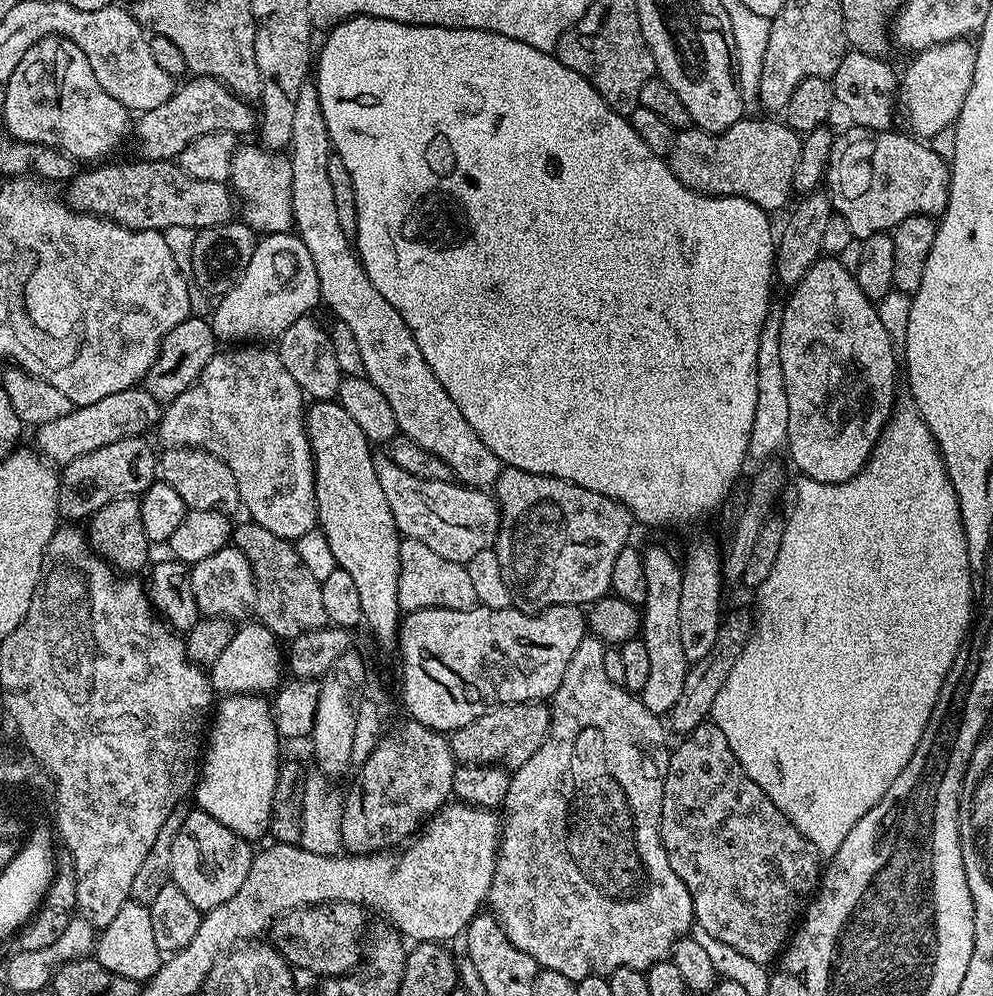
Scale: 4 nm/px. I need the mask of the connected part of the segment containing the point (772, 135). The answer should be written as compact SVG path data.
M742 118L738 122L734 122L734 126L730 126L724 132L704 132L702 129L695 126L689 126L683 130L677 131L672 138L672 148L668 151L666 157L668 168L678 178L678 182L685 184L690 190L702 192L705 196L737 196L738 198L746 198L750 202L754 202L754 206L758 206L764 212L775 214L788 199L794 196L792 183L794 182L794 170L798 166L798 154L800 153L800 142L802 139L801 133L796 132L788 127L787 123L781 122L776 118L768 118L772 120L748 120Z

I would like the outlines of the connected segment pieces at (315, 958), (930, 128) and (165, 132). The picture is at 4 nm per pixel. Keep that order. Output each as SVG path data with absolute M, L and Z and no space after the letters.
M339 902L295 908L272 923L270 944L293 969L313 972L314 975L320 976L319 978L339 976L347 973L361 959L361 949L356 949L356 935L360 932L364 915L366 912L361 905Z
M971 39L951 40L945 44L935 44L925 52L917 52L911 57L909 66L898 80L898 108L908 119L907 127L917 137L936 136L939 132L947 133L955 125L962 110L962 102L966 102L966 94L970 94L970 82L974 82L974 62L976 61L976 44Z
M192 76L185 79L169 99L148 112L141 112L134 120L134 136L140 147L139 155L146 160L175 161L194 138L202 134L231 132L241 134L257 127L258 112L249 101L233 94L222 82L209 76Z

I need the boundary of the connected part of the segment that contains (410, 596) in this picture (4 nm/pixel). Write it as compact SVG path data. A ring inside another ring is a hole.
M400 541L400 573L398 574L398 602L405 613L426 610L427 608L449 608L466 610L477 607L474 585L465 565L450 562L439 554L434 554L422 542Z

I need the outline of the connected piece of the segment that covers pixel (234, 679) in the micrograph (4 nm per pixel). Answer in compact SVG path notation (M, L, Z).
M259 622L243 623L235 629L228 647L211 664L209 683L217 693L225 695L264 694L267 693L266 690L277 689L282 680L280 676L284 674L284 654L278 644L280 644L279 639L264 624Z

